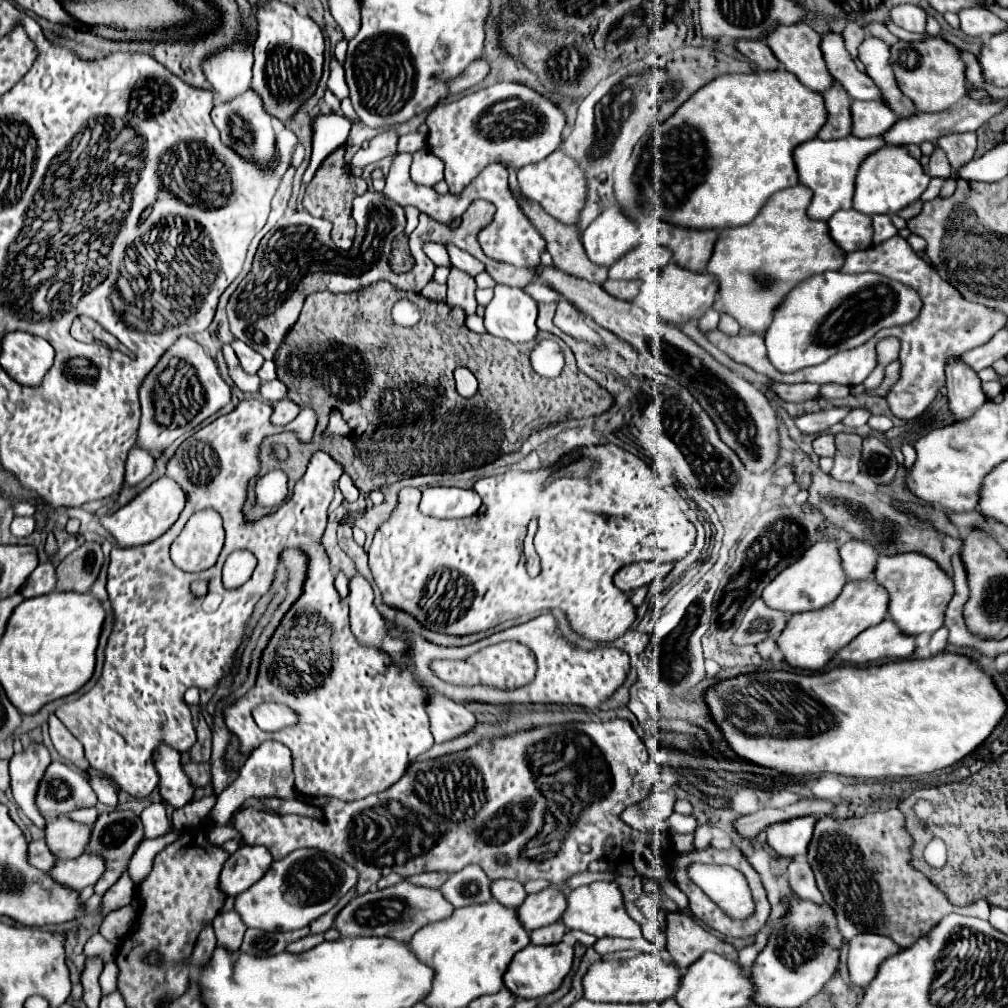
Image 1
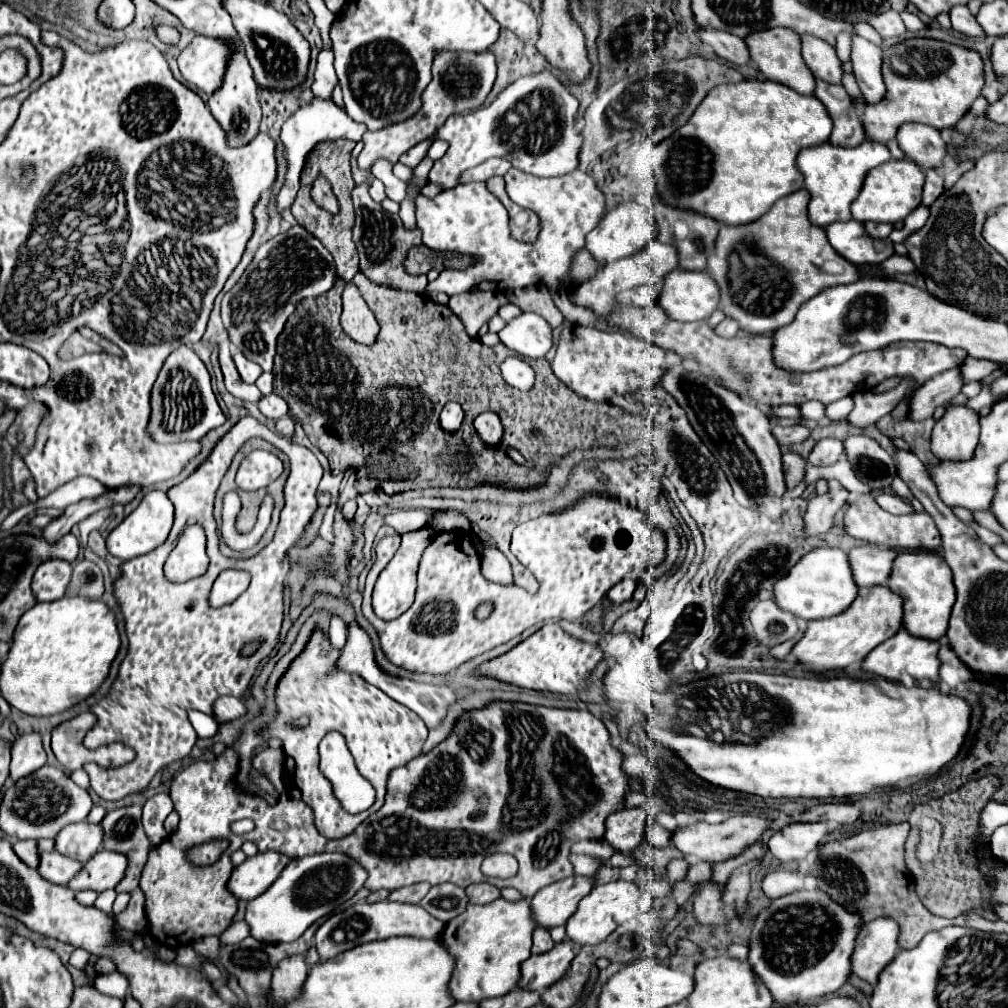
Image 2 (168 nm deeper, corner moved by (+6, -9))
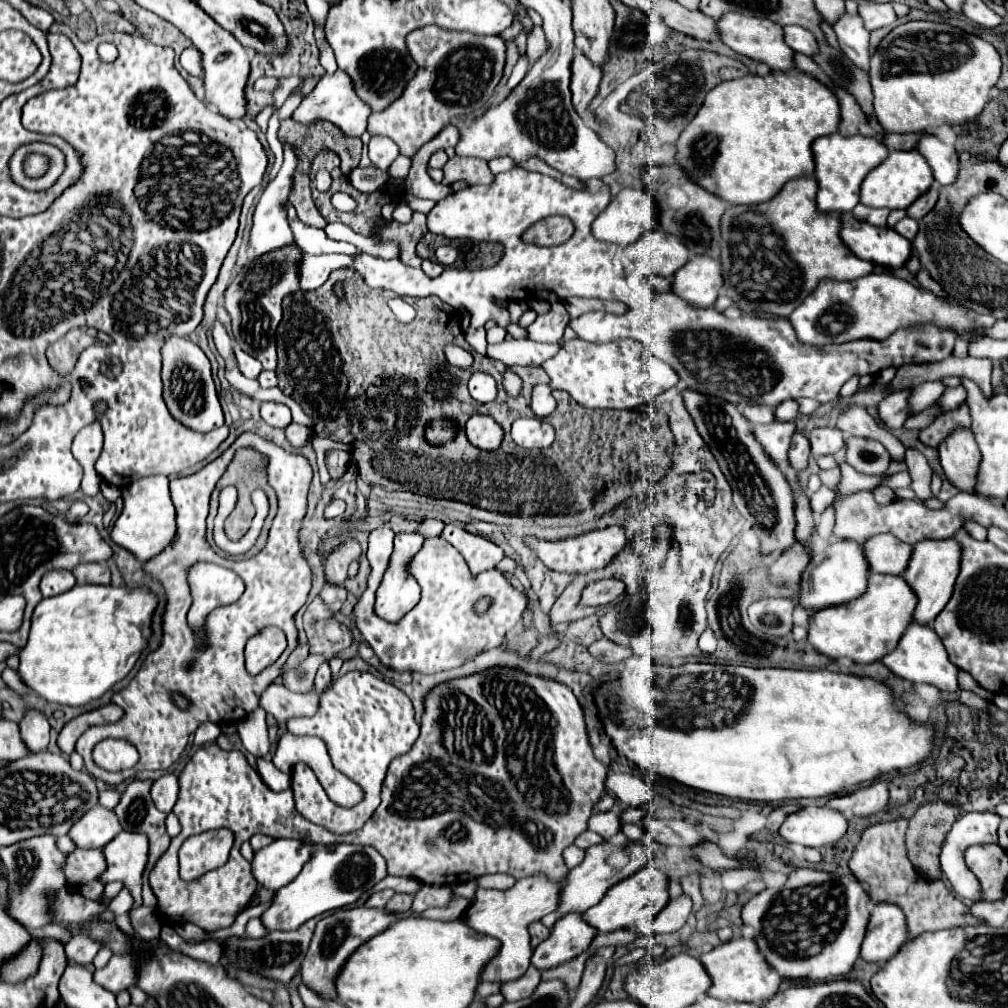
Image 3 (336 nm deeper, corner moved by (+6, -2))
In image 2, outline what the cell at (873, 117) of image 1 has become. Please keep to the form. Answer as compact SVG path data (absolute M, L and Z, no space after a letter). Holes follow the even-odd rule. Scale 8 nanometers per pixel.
M909 39L889 49L889 55L883 55L883 79L887 85L887 95L879 105L863 107L861 123L865 127L865 135L873 141L887 143L895 137L897 127L905 121L925 123L935 129L951 129L955 123L971 109L973 101L981 93L983 87L983 63L975 51L933 39ZM907 51L919 51L925 55L911 57ZM895 61L903 61L901 65L935 65L921 75L903 73L895 69ZM949 61L949 65L945 65ZM943 67L943 69L941 69ZM941 71L941 73L937 73ZM931 75L931 77L929 77ZM879 135L879 137L877 137Z

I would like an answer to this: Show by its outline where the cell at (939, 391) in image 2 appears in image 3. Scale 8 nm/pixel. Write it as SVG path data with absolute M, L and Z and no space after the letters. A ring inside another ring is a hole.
M901 390L901 392L893 392L889 394L883 402L879 402L877 406L877 416L881 420L881 424L889 430L897 430L903 426L903 422L909 418L907 416L907 410L909 410L909 404L907 404L907 396L909 396L909 390Z

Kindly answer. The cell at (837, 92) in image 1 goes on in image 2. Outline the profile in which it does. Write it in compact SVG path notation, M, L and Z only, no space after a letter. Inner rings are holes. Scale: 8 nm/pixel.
M817 79L815 97L827 107L829 117L833 119L833 131L829 137L831 145L839 147L857 147L865 141L865 131L861 119L851 105L851 97L841 85L829 85Z

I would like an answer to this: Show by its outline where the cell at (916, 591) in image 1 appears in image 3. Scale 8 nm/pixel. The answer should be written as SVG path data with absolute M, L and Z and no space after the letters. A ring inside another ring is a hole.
M955 538L947 540L923 540L921 544L913 546L913 556L909 560L909 568L905 570L903 578L913 588L913 592L919 598L919 606L915 608L915 620L921 624L931 624L949 602L949 596L953 592L955 580L959 576L961 566L961 544Z

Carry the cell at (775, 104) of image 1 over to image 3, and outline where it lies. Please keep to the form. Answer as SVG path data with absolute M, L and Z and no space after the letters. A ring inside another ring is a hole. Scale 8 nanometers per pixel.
M773 70L767 76L747 74L737 80L727 80L709 92L697 116L689 122L681 140L677 140L677 164L697 180L705 190L717 192L729 204L761 204L771 200L785 182L799 176L813 176L815 162L811 144L819 136L829 136L839 130L841 110L833 90L817 78L797 70Z

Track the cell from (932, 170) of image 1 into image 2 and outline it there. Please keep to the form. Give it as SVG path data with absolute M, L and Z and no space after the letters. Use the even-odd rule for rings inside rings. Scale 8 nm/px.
M927 169L925 171L925 185L923 185L923 205L931 205L933 199L937 199L941 193L943 193L943 177L941 173L933 171L933 169Z

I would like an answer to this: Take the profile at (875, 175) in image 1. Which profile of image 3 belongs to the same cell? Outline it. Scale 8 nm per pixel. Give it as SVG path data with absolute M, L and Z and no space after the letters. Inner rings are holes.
M891 150L887 160L883 160L877 168L873 168L873 172L869 172L869 176L863 180L861 202L871 208L889 208L889 210L909 208L921 194L929 192L931 186L933 186L933 170L917 150L913 152Z

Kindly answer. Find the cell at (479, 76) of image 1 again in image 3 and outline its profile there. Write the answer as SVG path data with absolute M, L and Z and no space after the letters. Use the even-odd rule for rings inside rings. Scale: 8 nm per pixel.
M423 26L413 30L407 36L407 50L413 56L417 64L415 78L407 82L403 94L391 102L385 110L381 112L371 112L367 132L371 136L389 136L401 150L401 154L413 158L417 150L433 140L447 124L451 124L455 118L461 116L475 116L479 114L485 104L491 100L495 86L503 78L503 68L505 68L505 38L501 36L477 36L471 32L457 32L457 30L443 30L439 26ZM421 44L431 44L431 48L423 48Z

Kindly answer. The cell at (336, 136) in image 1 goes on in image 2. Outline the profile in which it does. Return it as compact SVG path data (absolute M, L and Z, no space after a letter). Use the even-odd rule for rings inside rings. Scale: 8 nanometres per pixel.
M313 99L311 103L303 105L293 117L289 117L281 129L281 141L285 145L285 157L289 163L289 171L283 183L283 189L277 195L277 209L283 211L285 207L291 207L291 203L295 201L295 195L299 191L299 179L301 179L301 171L305 167L307 155L315 149L315 145L323 143L323 141L333 141L333 139L351 139L351 141L361 141L363 133L367 131L367 127L363 123L353 121L341 107L337 107L333 101L323 101L323 99Z

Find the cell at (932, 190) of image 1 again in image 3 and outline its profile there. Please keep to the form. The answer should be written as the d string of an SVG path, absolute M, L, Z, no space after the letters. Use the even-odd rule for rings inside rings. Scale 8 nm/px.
M903 218L901 222L897 222L895 230L897 230L901 236L905 236L907 240L913 240L913 238L917 236L919 225L917 220L913 220L913 218Z

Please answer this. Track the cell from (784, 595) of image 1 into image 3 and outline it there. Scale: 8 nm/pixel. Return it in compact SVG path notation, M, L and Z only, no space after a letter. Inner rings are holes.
M839 540L829 546L829 554L815 556L801 578L801 606L807 610L821 610L859 598L867 590L869 562L863 548L857 542Z

